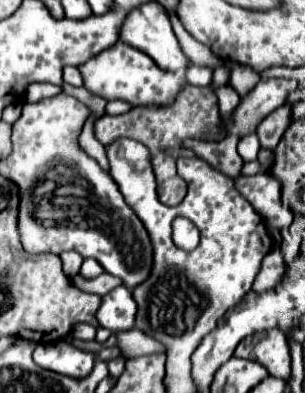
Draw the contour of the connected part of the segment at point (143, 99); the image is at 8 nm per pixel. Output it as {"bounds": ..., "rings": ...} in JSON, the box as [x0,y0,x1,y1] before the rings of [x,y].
{"bounds":[78,43,186,107],"rings":[[[114,43],[112,47],[108,47],[106,51],[102,51],[100,55],[94,55],[92,59],[88,59],[84,65],[78,65],[82,77],[84,77],[84,87],[92,93],[98,95],[106,101],[126,101],[132,107],[138,105],[152,105],[152,107],[166,107],[174,103],[176,95],[182,91],[182,87],[186,85],[186,79],[180,77],[174,71],[164,71],[160,69],[146,53],[142,53],[140,49],[134,49],[126,43]]]}

